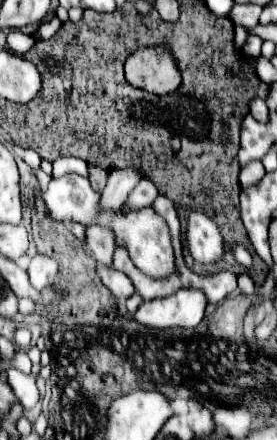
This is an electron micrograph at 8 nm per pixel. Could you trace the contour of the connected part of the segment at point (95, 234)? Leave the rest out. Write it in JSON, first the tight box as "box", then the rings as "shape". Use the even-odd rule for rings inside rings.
{"box":[84,227,114,265],"shape":[[[86,227],[84,233],[84,245],[90,251],[90,255],[102,263],[102,265],[110,265],[112,263],[112,253],[114,253],[114,241],[112,241],[112,231],[104,229],[104,231],[92,231],[92,227]]]}

